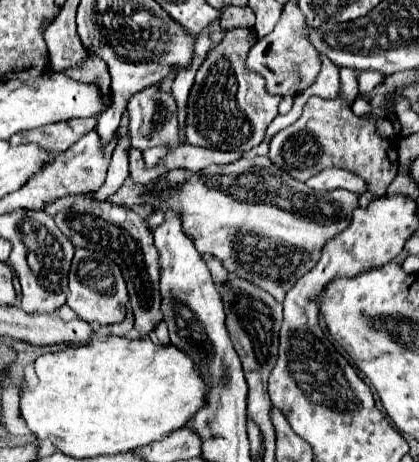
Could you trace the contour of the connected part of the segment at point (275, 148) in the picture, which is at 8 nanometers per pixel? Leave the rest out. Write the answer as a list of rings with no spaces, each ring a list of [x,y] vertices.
[[[339,68],[339,72],[340,95],[332,100],[312,96],[304,104],[302,116],[292,126],[272,136],[268,156],[280,170],[300,182],[306,182],[326,168],[342,168],[358,174],[368,184],[370,194],[384,196],[398,172],[396,148],[390,140],[376,136],[372,122],[352,114],[351,105],[359,94],[358,72],[351,68]]]

